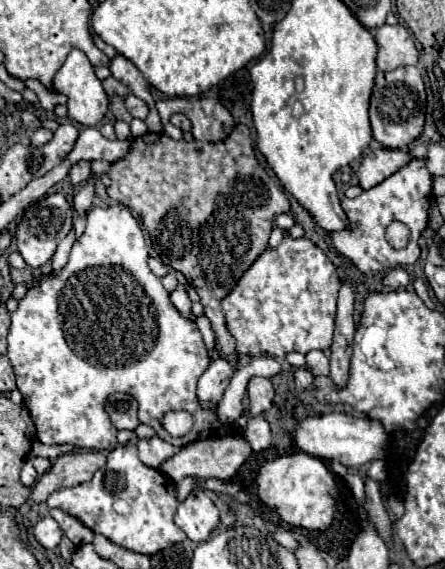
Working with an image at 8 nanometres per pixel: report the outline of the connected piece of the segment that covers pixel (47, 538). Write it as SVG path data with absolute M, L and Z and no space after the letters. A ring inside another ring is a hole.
M45 518L45 520L37 522L33 530L35 530L37 542L47 550L55 550L57 544L61 542L61 538L63 538L63 530L53 518Z

